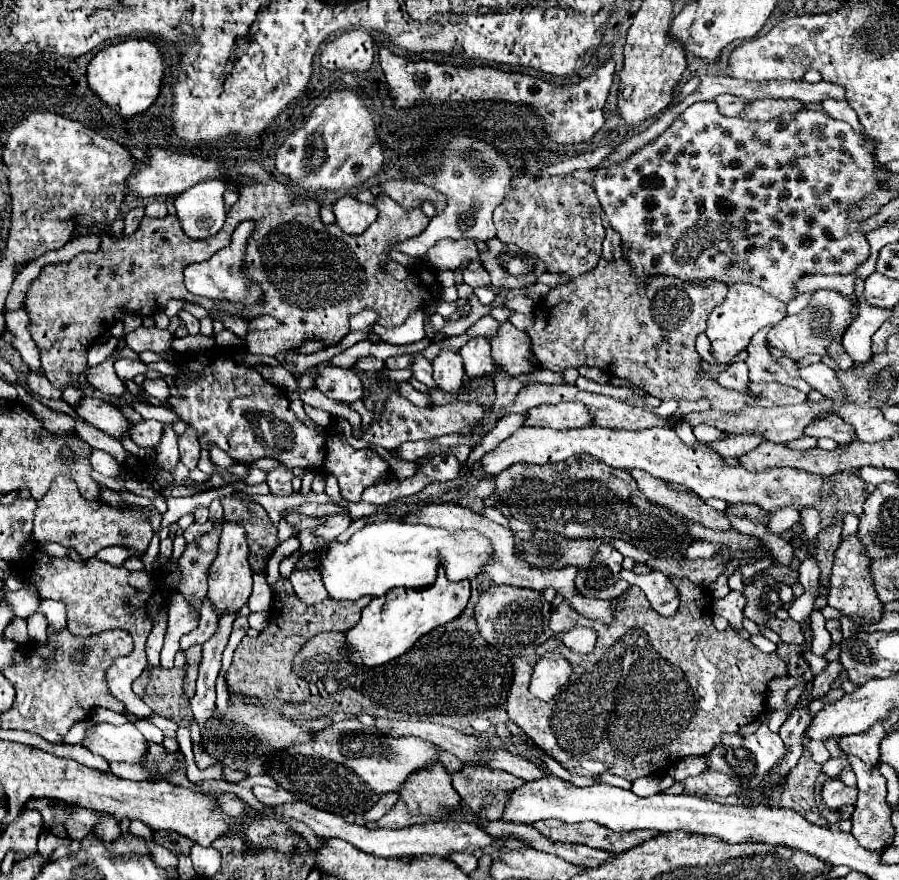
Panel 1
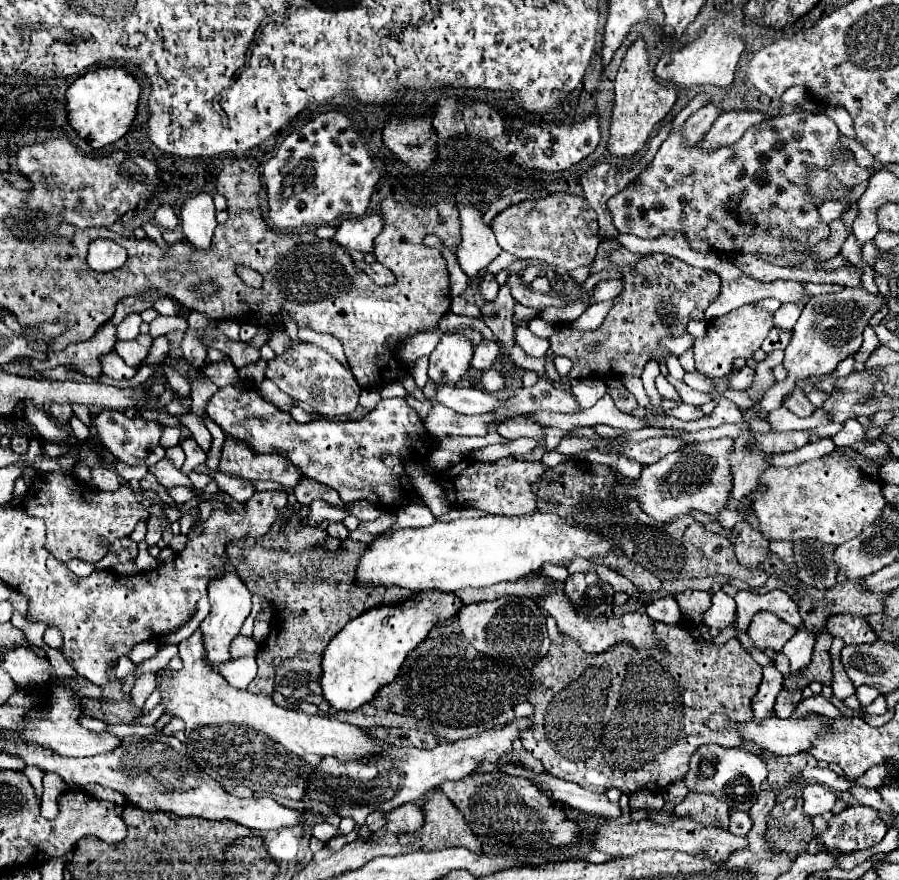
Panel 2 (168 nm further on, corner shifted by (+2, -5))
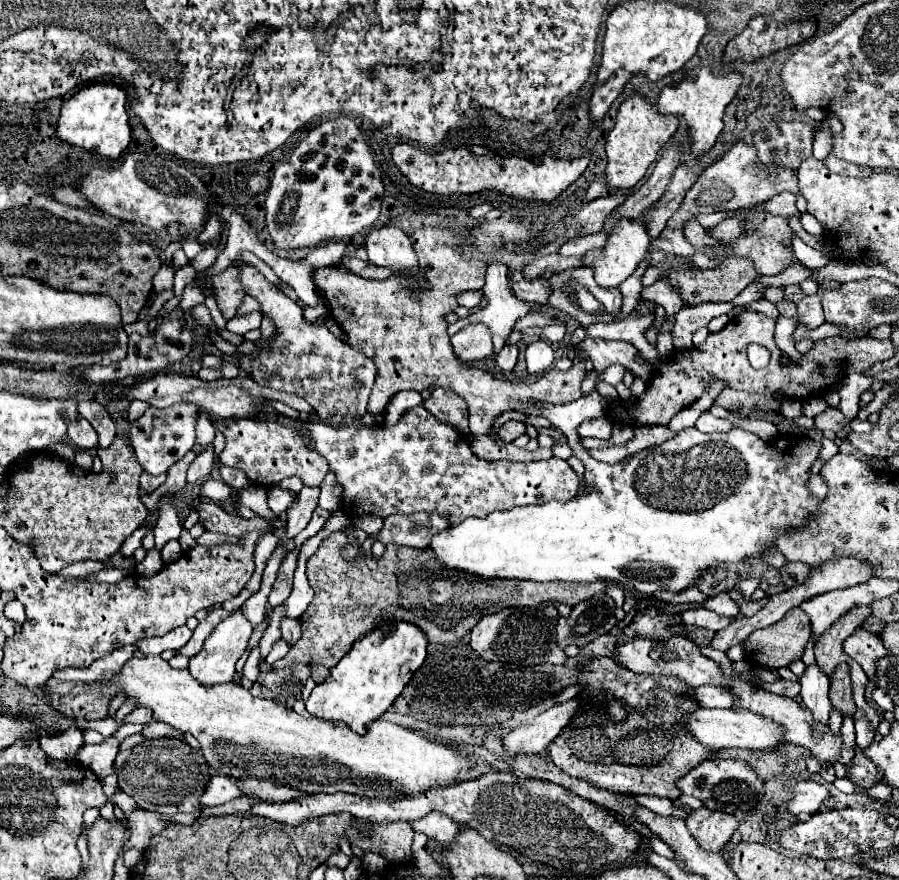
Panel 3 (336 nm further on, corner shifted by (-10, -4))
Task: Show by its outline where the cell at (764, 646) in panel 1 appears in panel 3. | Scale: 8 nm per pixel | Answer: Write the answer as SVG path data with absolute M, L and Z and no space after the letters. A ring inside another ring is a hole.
M715 758L715 760L703 760L697 768L687 772L687 776L679 780L679 790L683 794L691 794L699 798L703 806L711 810L743 814L763 802L765 782L759 778L759 774L755 772L755 768L749 762L735 760L735 758Z

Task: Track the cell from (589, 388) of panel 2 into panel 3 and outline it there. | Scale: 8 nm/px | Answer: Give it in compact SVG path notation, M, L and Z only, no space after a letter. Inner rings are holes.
M591 392L571 404L547 404L547 408L531 408L531 412L523 412L523 408L515 408L517 412L525 414L525 416L543 416L547 418L557 430L561 430L565 436L567 436L567 442L573 450L573 456L579 458L583 464L585 464L585 482L593 488L589 490L589 494L581 494L565 504L561 502L547 502L547 504L541 504L541 506L521 506L521 508L511 508L507 512L493 512L489 514L487 518L467 518L455 526L447 526L443 528L441 532L437 532L429 546L435 554L435 560L439 560L439 564L443 564L447 570L459 570L459 572L467 572L467 574L475 574L475 576L481 576L481 578L515 578L515 580L533 580L533 582L553 582L553 580L563 580L563 582L595 582L595 580L603 580L603 578L613 578L617 580L619 584L629 584L633 586L635 590L643 592L643 594L653 594L657 590L669 590L669 592L679 592L679 590L685 590L689 586L695 584L695 578L701 574L701 570L709 568L709 566L719 566L719 564L725 564L725 562L741 562L745 560L745 556L755 556L755 558L761 558L763 550L765 548L773 548L773 540L775 540L775 528L801 528L807 520L807 516L811 512L817 510L819 502L817 498L813 498L805 484L809 480L809 468L811 464L817 460L817 454L821 450L821 444L815 442L813 438L809 436L795 436L795 434L785 434L785 436L779 436L777 442L763 442L759 436L751 434L751 432L745 432L741 428L733 428L731 432L715 432L715 434L703 434L699 432L697 428L687 428L687 430L681 430L675 438L659 444L659 446L653 446L653 448L647 448L643 452L637 452L635 456L631 456L629 462L619 462L619 464L603 464L595 458L591 458L591 454L583 448L581 444L581 436L577 432L579 424L585 422L585 420L593 420L593 418L601 418L605 416L605 410L607 410L607 402L605 398L599 394L599 392Z

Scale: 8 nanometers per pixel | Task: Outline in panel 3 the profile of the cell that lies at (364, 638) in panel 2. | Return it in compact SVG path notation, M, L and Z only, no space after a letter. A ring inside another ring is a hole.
M387 620L375 628L375 632L361 636L351 652L331 668L329 678L317 684L307 698L309 714L323 720L343 720L353 732L363 734L371 720L377 720L401 694L411 680L413 672L423 664L427 656L427 638L421 628L403 620Z

